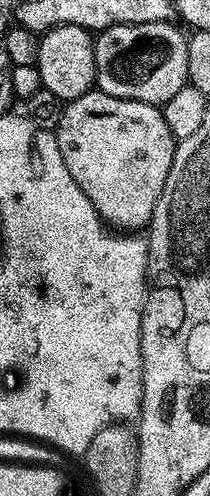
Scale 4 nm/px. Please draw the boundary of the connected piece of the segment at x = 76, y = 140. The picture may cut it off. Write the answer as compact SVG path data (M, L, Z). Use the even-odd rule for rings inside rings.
M93 88L65 105L62 120L58 120L54 133L58 152L62 152L62 160L66 160L70 176L74 176L74 184L86 192L105 223L114 228L126 226L124 228L132 232L137 231L138 226L144 228L151 223L158 196L162 196L162 188L166 188L166 176L170 176L170 164L178 145L160 106L110 96Z

